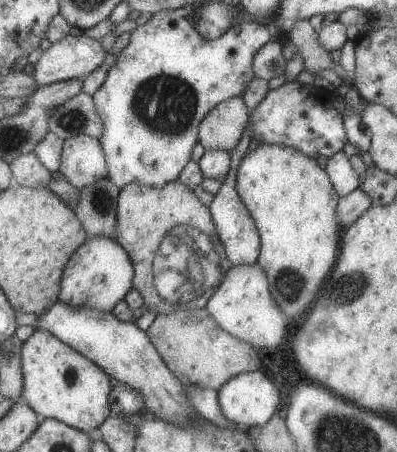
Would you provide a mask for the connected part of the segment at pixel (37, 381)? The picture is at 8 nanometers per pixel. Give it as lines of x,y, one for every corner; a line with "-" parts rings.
36,330
22,348
23,395
21,397
40,419
56,419
87,434
94,434
105,420
112,416
110,394
111,378
99,366
49,334
47,330

